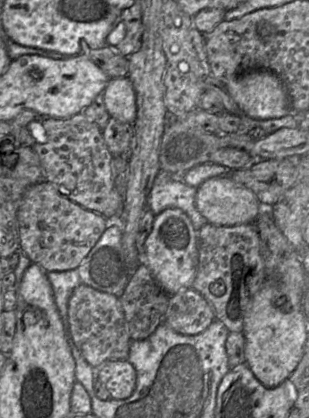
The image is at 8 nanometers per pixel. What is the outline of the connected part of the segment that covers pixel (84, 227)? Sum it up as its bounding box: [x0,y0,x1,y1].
[17,181,109,272]

